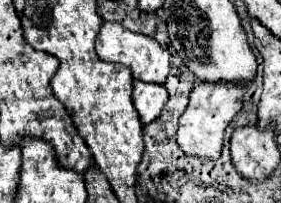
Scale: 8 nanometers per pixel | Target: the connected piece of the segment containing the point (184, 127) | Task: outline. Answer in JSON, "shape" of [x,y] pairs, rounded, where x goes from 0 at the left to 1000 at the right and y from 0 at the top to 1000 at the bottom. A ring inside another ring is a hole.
{"shape":[[[698,399],[676,458],[676,507],[662,547],[641,576],[633,626],[633,714],[662,764],[733,773],[733,783],[776,783],[790,744],[790,685],[797,635],[833,586],[833,567],[861,527],[861,468],[875,458],[875,429],[854,409],[797,409],[797,399]]]}

